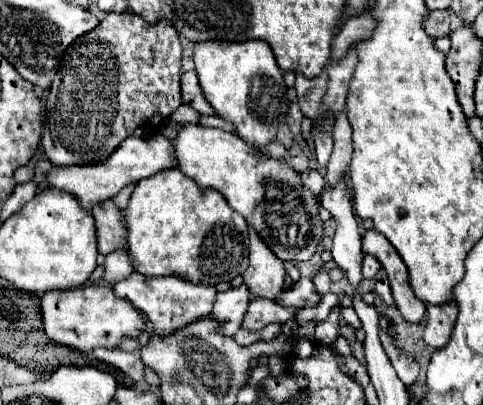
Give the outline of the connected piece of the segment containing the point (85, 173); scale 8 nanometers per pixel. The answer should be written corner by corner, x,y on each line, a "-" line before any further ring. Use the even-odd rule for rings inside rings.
151,135
145,139
129,137
113,151
113,155
109,155
105,161
101,161
101,165
55,167
53,171
47,173
47,183
49,183
49,187
71,193
73,197
77,197
81,209
89,211
95,203
115,197
119,193
119,189
125,187
127,183
137,183
145,177
151,177
151,175
155,175
163,169
171,169
171,167
175,167
175,159
173,159
173,147
171,147
169,139
165,139
163,135

